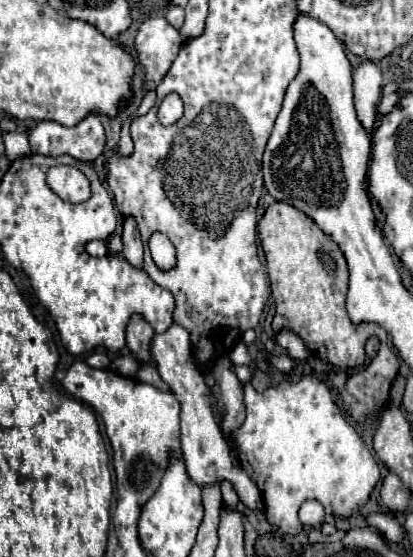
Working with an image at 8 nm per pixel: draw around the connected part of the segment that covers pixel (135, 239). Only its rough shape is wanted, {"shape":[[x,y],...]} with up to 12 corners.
{"shape":[[123,217],[123,255],[141,267],[143,243],[135,219]]}

